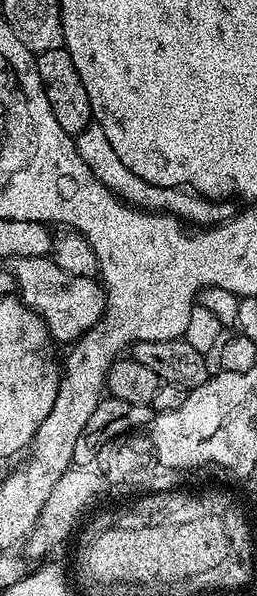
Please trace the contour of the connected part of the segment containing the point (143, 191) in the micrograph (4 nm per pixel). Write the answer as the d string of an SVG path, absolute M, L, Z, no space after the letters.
M91 123L83 133L77 134L76 140L80 159L84 159L84 163L88 163L92 175L96 175L96 179L100 179L100 183L104 183L104 187L108 187L127 205L133 205L135 209L149 209L151 213L171 213L179 221L189 223L194 227L221 225L229 221L236 212L235 206L232 207L233 204L230 201L212 201L209 197L203 197L182 187L177 189L160 187L132 175L132 171L128 171L128 167L124 167L124 163L120 163L120 159L116 159L116 151L112 151L112 143L108 143L108 139L99 125Z

